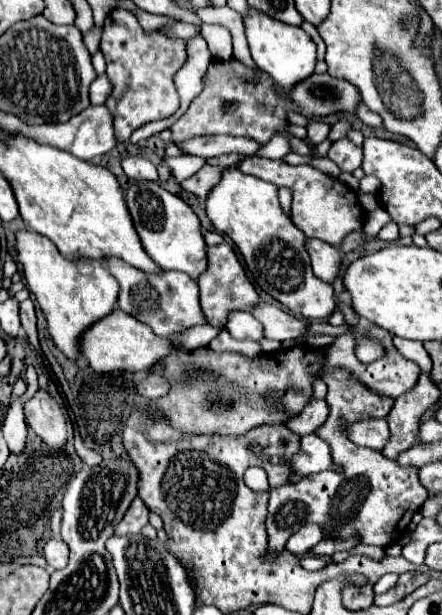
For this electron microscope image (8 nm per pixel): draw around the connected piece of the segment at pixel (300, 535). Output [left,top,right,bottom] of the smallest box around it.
[286,523,322,557]

